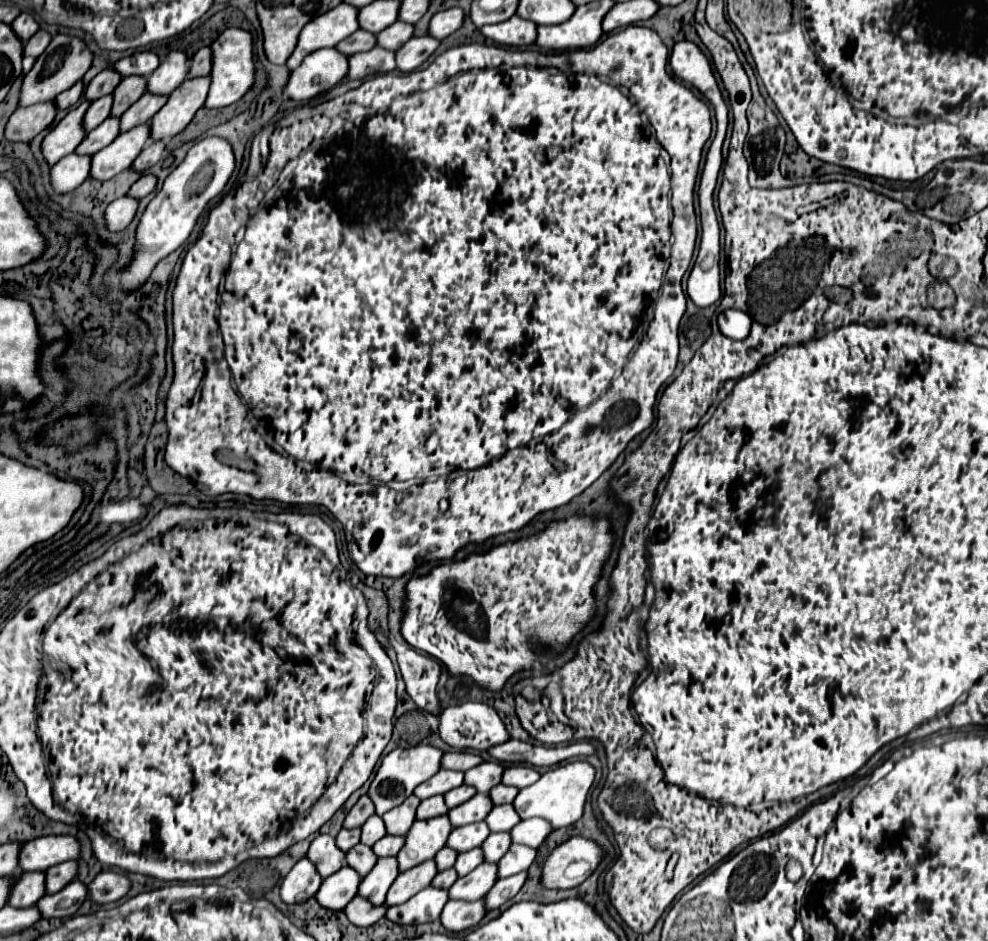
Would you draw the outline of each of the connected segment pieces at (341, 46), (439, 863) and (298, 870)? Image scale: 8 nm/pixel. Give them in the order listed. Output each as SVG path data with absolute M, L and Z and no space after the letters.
M358 29L356 33L352 33L350 37L346 37L344 41L340 41L336 45L336 49L344 55L354 55L354 53L360 53L360 51L368 51L376 45L376 35L364 31L364 29Z
M444 847L444 849L440 849L438 853L436 853L436 857L434 857L434 861L436 861L436 867L438 867L438 871L444 871L444 869L450 869L452 865L454 865L454 861L456 861L456 851L452 851L452 849L448 849L448 847Z
M304 857L282 879L280 897L284 903L302 903L302 901L314 897L316 889L320 887L320 881L322 881L322 877L316 873L314 865Z

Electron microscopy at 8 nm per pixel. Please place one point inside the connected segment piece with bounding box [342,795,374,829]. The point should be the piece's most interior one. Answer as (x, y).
(362, 810)

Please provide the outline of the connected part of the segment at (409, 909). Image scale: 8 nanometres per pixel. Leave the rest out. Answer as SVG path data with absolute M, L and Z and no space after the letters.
M426 887L424 891L416 893L412 899L408 899L402 905L388 907L386 919L398 923L398 925L418 925L418 923L430 923L440 917L442 907L448 901L448 893L442 889Z

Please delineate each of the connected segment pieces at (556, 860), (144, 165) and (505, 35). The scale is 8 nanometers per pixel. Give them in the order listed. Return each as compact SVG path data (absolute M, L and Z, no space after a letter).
M570 837L560 843L544 861L540 885L546 889L578 887L596 869L602 849L584 837Z
M156 141L156 143L148 143L148 145L140 151L140 155L134 159L134 163L132 163L130 169L142 173L142 171L154 167L154 165L160 161L162 151L164 151L164 143L158 143L158 141Z
M514 15L508 21L502 21L496 25L484 25L480 29L480 33L498 45L528 47L536 39L536 23L520 19L518 15Z

